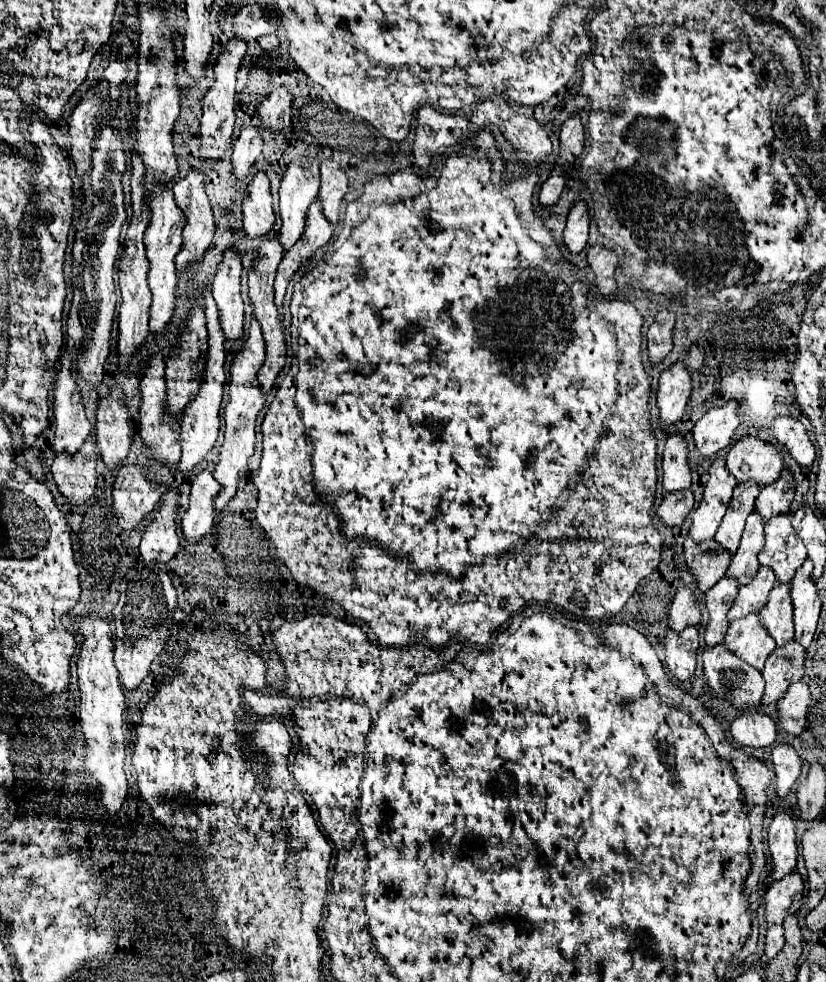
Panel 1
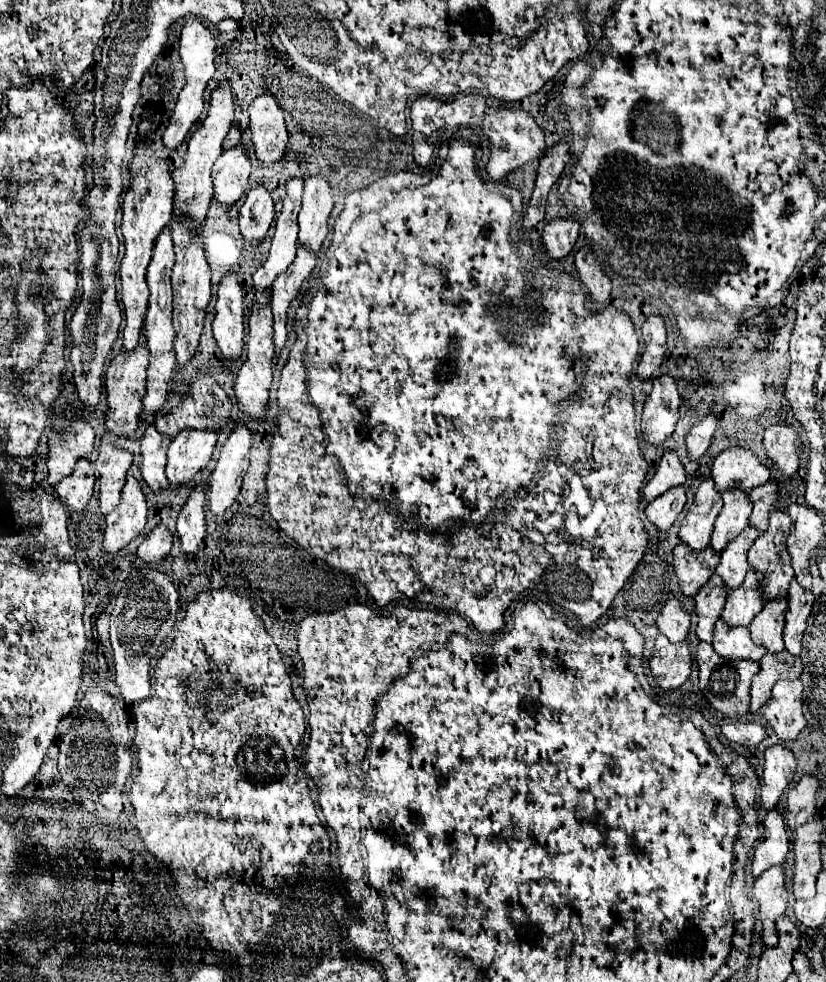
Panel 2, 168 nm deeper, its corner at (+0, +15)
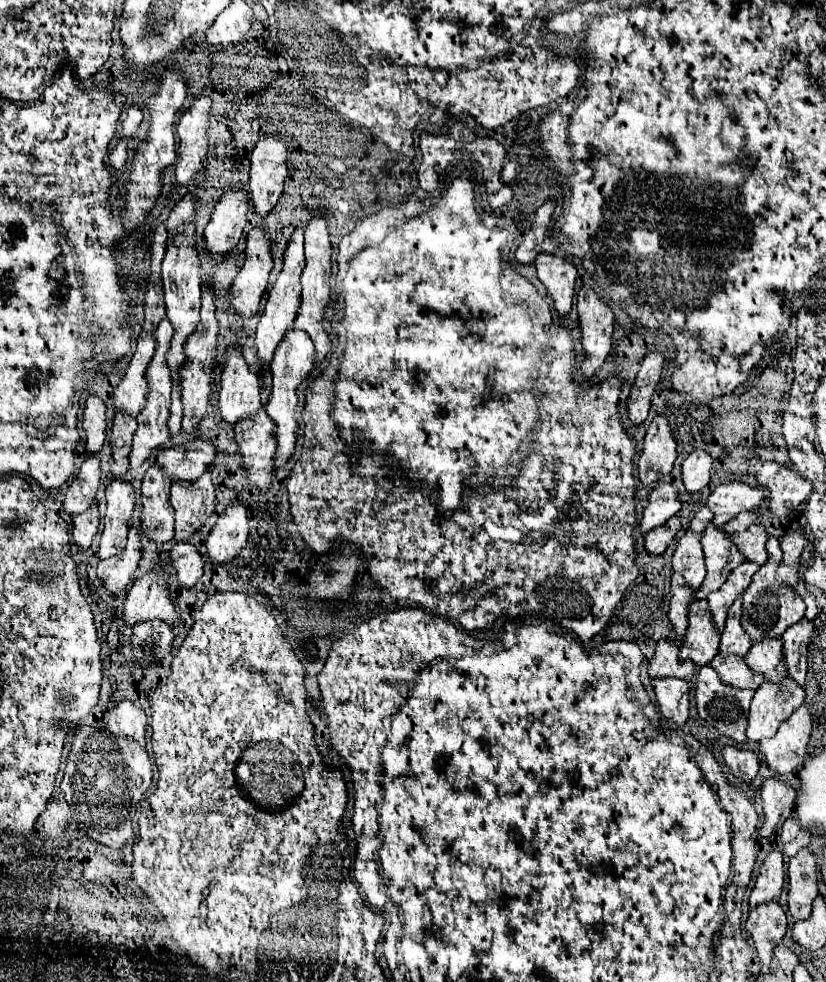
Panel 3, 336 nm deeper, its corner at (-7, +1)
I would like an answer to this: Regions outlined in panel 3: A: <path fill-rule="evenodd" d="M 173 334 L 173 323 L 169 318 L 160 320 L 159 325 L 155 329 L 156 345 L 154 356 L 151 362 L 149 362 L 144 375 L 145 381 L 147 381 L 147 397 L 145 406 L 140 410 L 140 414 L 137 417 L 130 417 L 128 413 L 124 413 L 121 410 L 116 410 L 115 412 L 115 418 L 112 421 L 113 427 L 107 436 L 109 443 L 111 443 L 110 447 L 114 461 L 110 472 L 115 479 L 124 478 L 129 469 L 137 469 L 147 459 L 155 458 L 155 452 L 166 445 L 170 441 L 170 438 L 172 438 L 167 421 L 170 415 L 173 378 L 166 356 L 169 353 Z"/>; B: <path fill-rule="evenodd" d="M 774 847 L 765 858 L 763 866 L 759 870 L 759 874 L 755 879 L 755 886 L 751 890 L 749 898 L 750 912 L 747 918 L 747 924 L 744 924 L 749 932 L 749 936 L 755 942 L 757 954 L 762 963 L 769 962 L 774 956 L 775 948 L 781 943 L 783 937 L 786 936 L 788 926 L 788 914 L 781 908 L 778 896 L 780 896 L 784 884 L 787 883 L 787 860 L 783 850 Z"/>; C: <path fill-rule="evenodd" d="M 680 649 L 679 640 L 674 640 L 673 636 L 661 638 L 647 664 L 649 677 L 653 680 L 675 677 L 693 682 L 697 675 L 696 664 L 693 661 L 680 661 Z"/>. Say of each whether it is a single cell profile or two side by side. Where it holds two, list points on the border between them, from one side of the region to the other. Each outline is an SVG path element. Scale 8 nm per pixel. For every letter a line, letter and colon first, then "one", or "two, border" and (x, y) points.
A: two, border (136, 417), (137, 426), (132, 435), (131, 447), (128, 453), (130, 468)
B: two, border (777, 899), (773, 898), (750, 907)
C: one

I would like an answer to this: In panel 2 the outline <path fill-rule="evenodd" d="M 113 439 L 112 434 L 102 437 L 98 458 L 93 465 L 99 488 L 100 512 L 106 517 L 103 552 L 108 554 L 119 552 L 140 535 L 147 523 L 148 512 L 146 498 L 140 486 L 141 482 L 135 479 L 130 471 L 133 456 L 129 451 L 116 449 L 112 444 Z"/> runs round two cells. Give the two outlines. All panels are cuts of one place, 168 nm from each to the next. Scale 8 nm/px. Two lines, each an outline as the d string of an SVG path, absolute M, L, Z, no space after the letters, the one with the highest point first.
M112 434L102 437L98 458L93 465L99 488L100 512L104 517L118 507L127 474L133 463L132 454L123 449L116 449L112 444L113 439Z
M129 471L118 507L107 514L105 519L103 552L119 552L144 529L148 508L140 484L141 482Z

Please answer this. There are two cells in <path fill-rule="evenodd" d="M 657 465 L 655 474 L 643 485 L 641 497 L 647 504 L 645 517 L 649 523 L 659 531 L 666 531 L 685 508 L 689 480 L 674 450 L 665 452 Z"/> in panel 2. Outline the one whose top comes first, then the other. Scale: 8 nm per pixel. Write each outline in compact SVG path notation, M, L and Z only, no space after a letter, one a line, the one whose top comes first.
M674 450L665 452L657 465L655 474L641 489L641 497L646 504L670 491L671 488L686 485L689 482L685 468L680 463L680 457Z
M686 485L671 488L670 491L647 503L645 517L655 529L666 531L675 524L687 503L687 488Z

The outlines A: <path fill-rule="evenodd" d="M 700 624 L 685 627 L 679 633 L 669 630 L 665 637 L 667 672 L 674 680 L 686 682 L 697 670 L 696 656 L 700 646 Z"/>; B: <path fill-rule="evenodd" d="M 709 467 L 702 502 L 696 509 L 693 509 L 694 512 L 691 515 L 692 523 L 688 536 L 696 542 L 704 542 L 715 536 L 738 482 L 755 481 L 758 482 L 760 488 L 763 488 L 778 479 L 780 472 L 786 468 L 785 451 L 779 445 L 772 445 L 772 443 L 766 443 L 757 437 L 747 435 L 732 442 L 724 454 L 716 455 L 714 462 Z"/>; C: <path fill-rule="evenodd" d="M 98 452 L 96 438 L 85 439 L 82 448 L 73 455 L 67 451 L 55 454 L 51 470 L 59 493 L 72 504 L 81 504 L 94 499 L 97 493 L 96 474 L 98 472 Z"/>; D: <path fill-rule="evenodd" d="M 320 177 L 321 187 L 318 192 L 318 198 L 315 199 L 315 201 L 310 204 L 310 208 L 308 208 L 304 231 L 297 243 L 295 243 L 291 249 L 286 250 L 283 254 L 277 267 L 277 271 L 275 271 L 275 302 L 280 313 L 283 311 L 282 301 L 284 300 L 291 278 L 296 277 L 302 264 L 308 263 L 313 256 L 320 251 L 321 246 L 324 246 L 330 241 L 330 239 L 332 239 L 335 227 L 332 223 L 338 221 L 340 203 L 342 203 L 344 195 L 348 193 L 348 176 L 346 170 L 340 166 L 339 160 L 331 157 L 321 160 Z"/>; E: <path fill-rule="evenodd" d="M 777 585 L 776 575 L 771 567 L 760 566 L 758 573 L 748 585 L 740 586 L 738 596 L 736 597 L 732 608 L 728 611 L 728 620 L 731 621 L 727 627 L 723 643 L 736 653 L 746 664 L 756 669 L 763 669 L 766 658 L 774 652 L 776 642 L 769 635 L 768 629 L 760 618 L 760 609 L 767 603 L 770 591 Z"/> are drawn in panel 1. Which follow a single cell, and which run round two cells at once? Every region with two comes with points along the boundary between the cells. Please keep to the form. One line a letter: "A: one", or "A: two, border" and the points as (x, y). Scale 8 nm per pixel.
A: one
B: two, border (724, 454), (725, 467), (739, 481)
C: one
D: two, border (318, 197), (322, 212), (331, 223)
E: two, border (758, 612), (753, 610), (731, 622)

